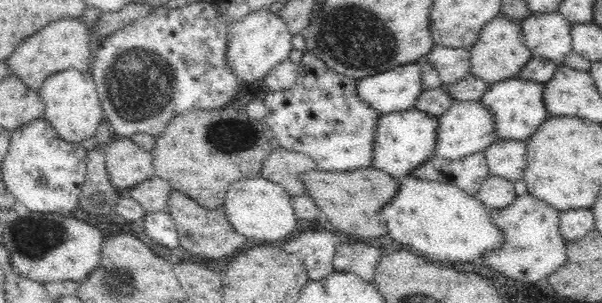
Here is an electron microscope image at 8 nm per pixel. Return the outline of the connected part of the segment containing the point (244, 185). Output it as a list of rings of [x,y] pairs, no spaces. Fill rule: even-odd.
[[[263,177],[240,178],[230,183],[223,197],[226,217],[230,225],[240,234],[245,241],[251,243],[284,242],[289,239],[296,229],[295,211],[292,209],[291,197],[283,187],[272,183]]]

